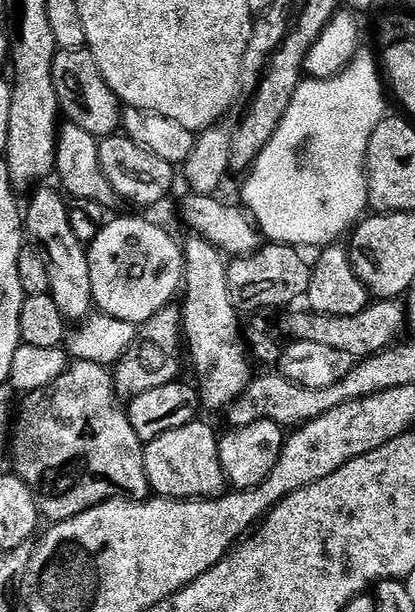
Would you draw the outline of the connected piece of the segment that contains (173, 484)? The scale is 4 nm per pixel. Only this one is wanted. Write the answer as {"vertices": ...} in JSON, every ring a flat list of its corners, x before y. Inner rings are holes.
{"vertices":[[203,420,173,428,165,436,157,436,143,448,147,485,158,497,180,500,214,500,228,489,227,477,221,468,219,438]]}

